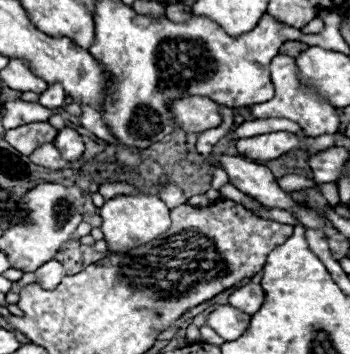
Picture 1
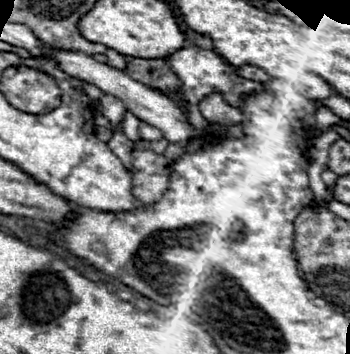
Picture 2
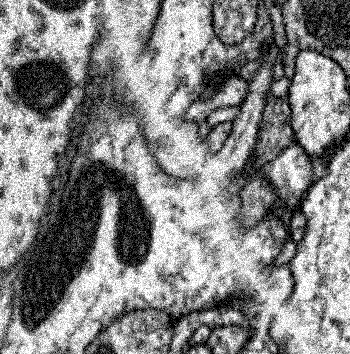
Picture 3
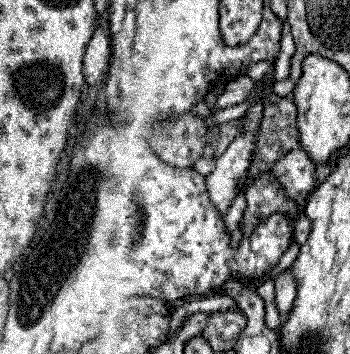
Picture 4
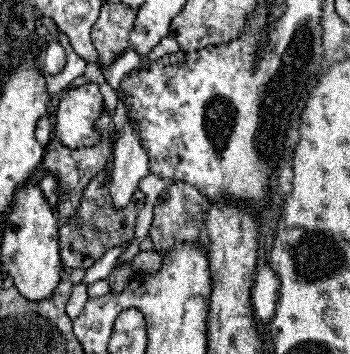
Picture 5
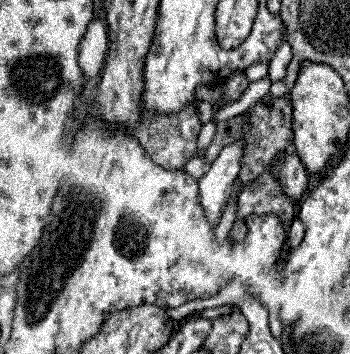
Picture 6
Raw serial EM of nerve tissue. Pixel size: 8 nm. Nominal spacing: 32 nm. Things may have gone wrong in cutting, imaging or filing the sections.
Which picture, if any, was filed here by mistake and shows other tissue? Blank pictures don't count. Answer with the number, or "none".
1

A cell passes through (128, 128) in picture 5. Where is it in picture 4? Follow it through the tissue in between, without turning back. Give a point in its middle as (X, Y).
(223, 184)

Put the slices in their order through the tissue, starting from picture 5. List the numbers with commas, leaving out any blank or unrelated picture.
5, 6, 4, 3, 2

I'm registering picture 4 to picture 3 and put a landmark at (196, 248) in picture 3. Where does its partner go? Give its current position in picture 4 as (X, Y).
(193, 237)

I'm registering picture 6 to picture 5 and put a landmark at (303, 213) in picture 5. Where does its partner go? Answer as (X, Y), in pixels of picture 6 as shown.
(46, 125)

